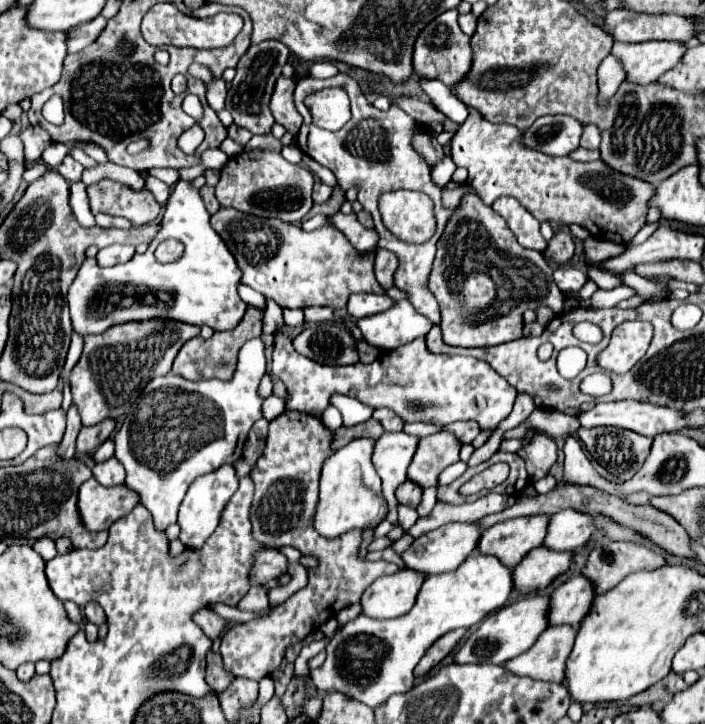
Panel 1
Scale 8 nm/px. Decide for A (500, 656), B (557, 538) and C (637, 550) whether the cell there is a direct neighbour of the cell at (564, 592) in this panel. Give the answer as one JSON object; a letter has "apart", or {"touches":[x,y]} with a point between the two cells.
{"A":{"touches":[547,611]},"B":"apart","C":{"touches":[590,583]}}

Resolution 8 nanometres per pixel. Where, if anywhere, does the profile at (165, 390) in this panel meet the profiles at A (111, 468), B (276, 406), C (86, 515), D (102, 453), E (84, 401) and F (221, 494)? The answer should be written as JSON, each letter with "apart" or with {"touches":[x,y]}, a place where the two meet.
{"A":{"touches":[122,466]},"B":{"touches":[260,408]},"C":{"touches":[132,492]},"D":{"touches":[114,447]},"E":{"touches":[142,389]},"F":{"touches":[189,488]}}

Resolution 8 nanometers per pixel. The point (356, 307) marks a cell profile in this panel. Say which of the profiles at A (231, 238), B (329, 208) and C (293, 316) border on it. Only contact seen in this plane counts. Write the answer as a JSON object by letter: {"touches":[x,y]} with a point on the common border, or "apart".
{"A":{"touches":[360,292]},"B":"apart","C":"apart"}

